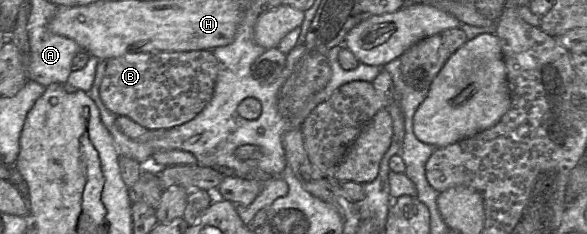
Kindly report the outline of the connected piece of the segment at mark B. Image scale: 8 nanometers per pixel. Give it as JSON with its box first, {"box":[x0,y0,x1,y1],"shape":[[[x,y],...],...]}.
{"box":[99,50,218,130],"shape":[[[211,50],[133,52],[107,62],[99,95],[117,117],[128,117],[148,130],[169,129],[193,119],[210,101],[218,73]]]}

